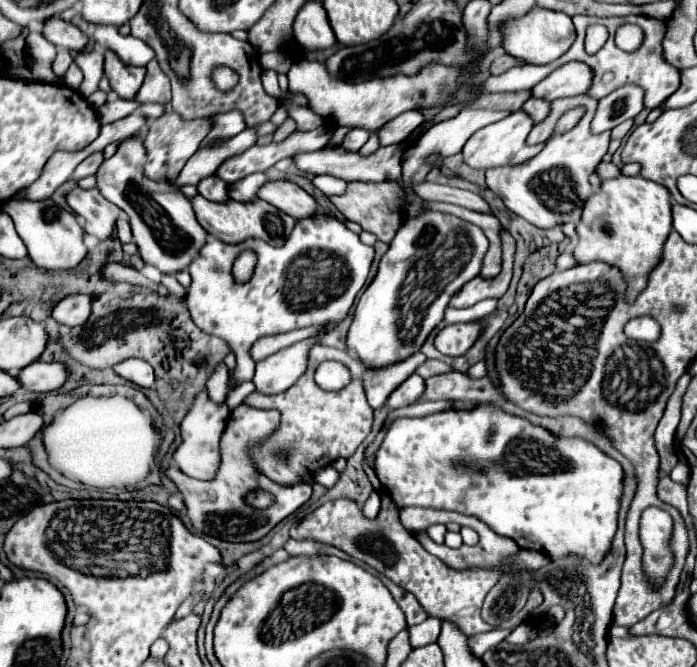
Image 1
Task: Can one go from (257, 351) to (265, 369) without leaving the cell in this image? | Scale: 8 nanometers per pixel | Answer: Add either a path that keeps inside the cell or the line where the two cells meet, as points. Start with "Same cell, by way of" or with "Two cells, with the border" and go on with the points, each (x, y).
Two cells, with the border (255, 362), (264, 360), (264, 358), (268, 358), (268, 356), (288, 346), (293, 346), (311, 337), (320, 337)

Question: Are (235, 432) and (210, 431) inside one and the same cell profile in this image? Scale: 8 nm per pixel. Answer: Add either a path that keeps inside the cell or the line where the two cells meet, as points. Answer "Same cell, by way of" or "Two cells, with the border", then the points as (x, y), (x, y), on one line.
Two cells, with the border (174, 465), (179, 467), (186, 476), (197, 481), (212, 481), (220, 469), (221, 437), (226, 429), (226, 424), (229, 422), (231, 413)

